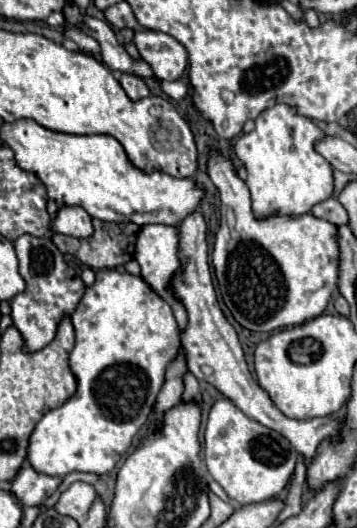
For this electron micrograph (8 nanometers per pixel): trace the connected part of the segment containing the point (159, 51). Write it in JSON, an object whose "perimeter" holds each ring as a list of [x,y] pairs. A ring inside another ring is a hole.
{"perimeter":[[[135,31],[133,43],[139,55],[151,65],[157,79],[177,81],[187,67],[187,49],[167,33],[161,31]]]}

